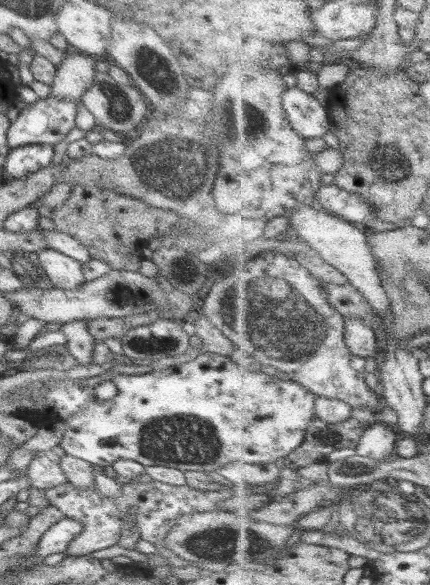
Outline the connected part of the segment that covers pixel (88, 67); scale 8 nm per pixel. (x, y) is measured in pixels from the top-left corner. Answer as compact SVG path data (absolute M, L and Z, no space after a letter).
M83 53L66 55L56 68L50 84L50 95L75 103L80 102L85 90L94 83L93 74L96 69L93 63L97 59L101 58Z

